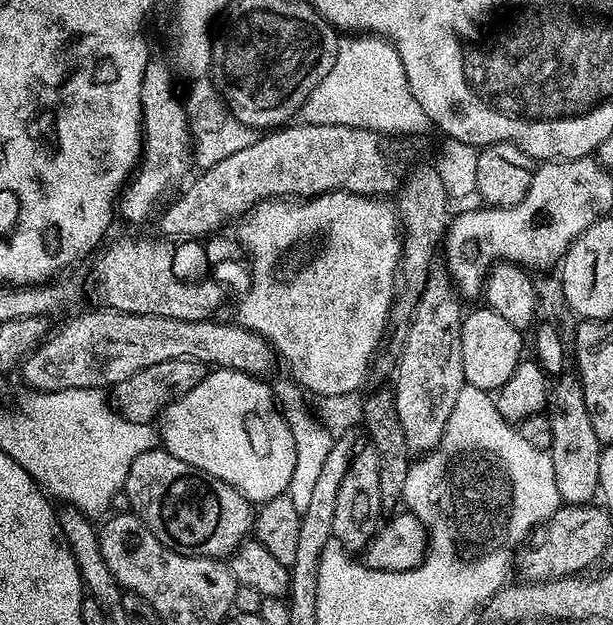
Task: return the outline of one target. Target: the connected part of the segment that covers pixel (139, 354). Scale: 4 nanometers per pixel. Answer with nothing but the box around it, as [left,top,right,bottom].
[20,310,276,391]

